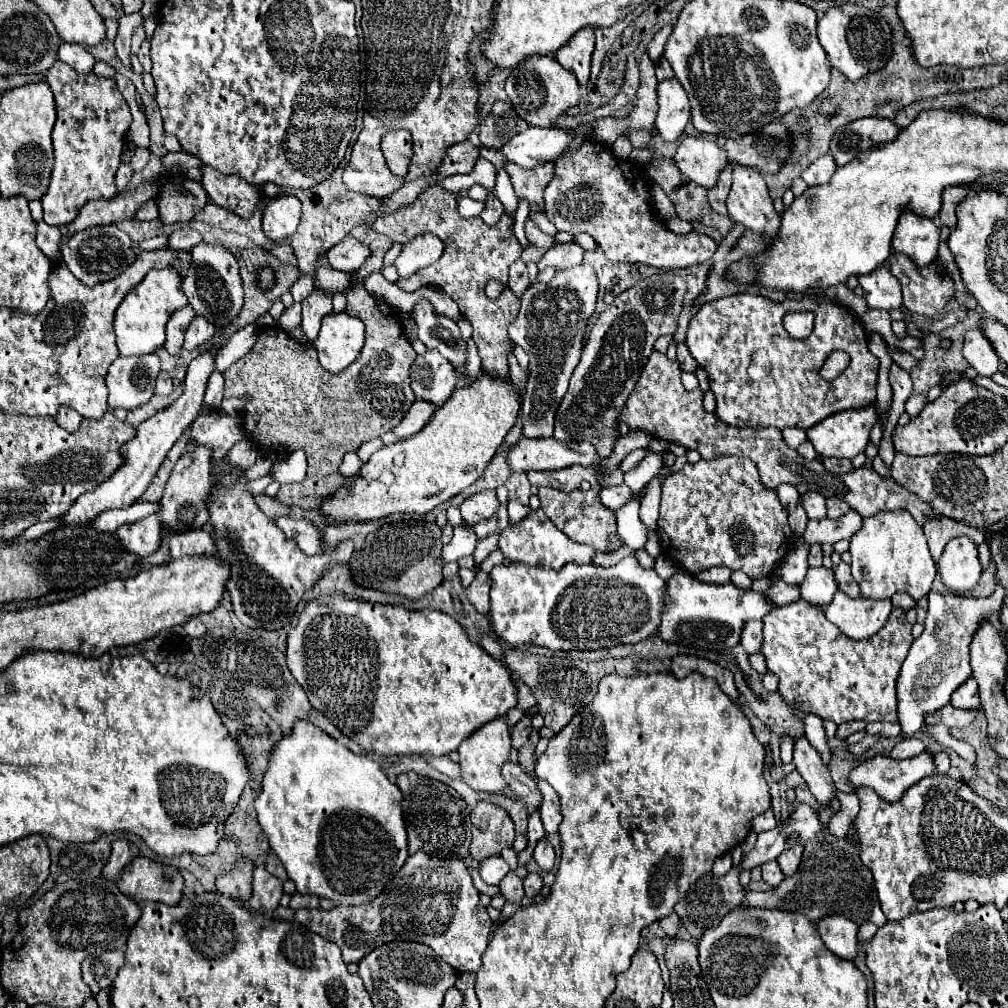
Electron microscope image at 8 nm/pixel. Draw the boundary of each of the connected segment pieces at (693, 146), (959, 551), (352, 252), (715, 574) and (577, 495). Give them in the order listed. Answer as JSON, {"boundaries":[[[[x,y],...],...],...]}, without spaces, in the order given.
{"boundaries":[[[[687,135],[673,157],[679,171],[701,187],[713,187],[719,169],[727,163],[727,153],[717,147],[715,141],[705,137]]],[[[955,537],[945,545],[937,567],[943,583],[951,591],[963,593],[979,583],[983,569],[977,555],[977,545],[971,537]]],[[[347,235],[339,245],[335,245],[329,251],[329,265],[337,271],[355,273],[365,263],[367,255],[369,255],[367,245],[359,243],[355,237]]],[[[713,567],[709,571],[703,571],[703,573],[695,575],[695,577],[705,581],[705,583],[719,583],[719,585],[723,585],[723,583],[729,583],[731,571],[727,567]]],[[[539,487],[537,497],[541,501],[541,509],[545,511],[545,515],[569,539],[573,539],[577,543],[587,543],[587,545],[595,547],[597,551],[605,551],[607,537],[615,533],[615,513],[599,503],[597,493],[599,493],[599,489],[589,489],[589,491],[577,489],[573,493],[565,493],[565,491],[557,491],[551,487]]]]}

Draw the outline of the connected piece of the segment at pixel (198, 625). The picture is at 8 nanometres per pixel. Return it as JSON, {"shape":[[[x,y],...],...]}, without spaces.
{"shape":[[[199,617],[189,619],[183,627],[185,627],[185,633],[187,633],[187,635],[191,635],[191,637],[201,637],[201,635],[205,633],[205,625],[199,621]]]}

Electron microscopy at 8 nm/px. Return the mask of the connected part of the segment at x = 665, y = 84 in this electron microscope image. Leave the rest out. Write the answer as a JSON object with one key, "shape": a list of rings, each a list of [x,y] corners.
{"shape":[[[665,79],[657,87],[659,113],[657,131],[665,141],[677,141],[689,121],[689,99],[677,79]]]}

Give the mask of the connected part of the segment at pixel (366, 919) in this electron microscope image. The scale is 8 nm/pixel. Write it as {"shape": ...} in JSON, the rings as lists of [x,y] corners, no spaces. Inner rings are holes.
{"shape":[[[423,851],[411,855],[387,889],[371,903],[357,907],[337,905],[329,911],[299,909],[295,911],[295,921],[309,927],[323,939],[337,943],[345,963],[359,963],[365,953],[387,941],[417,941],[429,945],[457,971],[477,971],[481,967],[481,955],[487,949],[493,925],[485,907],[479,907],[479,893],[467,873],[467,861],[441,861],[427,857]]]}

